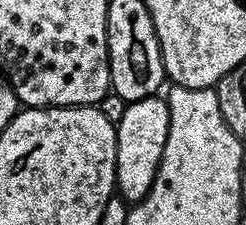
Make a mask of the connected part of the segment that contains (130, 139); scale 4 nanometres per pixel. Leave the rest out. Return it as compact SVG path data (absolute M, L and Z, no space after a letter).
M161 95L129 101L124 118L117 124L116 181L117 195L127 202L137 202L150 193L164 154L164 142L168 142L170 115L165 99Z

